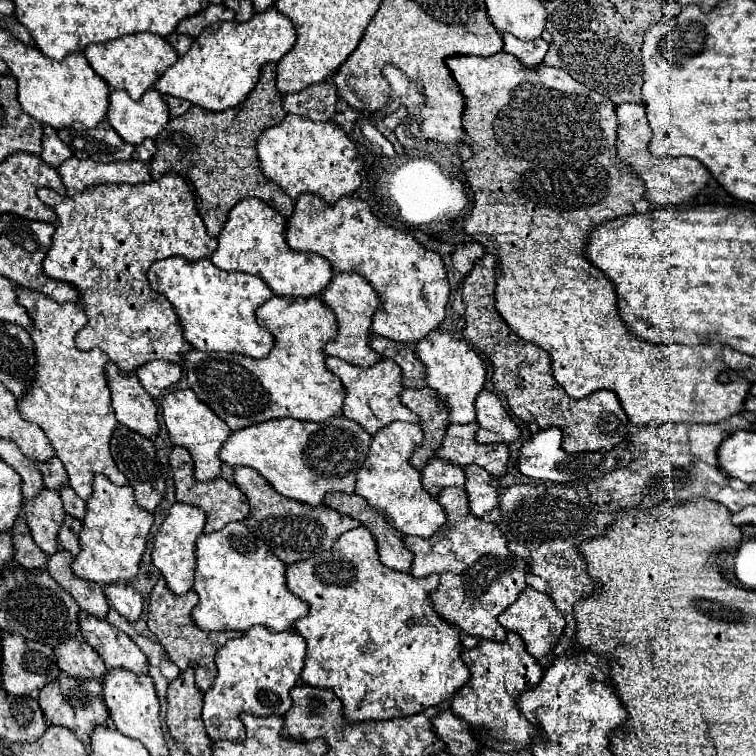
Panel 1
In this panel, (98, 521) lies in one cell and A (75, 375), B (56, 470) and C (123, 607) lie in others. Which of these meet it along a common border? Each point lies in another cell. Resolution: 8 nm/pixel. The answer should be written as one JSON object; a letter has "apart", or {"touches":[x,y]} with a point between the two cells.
{"A":{"touches":[106,478]},"B":"apart","C":{"touches":[116,583]}}

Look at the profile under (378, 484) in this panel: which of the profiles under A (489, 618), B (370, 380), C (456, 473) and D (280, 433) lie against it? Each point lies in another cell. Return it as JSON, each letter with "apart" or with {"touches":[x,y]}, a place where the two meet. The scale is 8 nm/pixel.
{"A":{"touches":[438,529]},"B":{"touches":[393,422]},"C":{"touches":[424,487]},"D":{"touches":[363,464]}}

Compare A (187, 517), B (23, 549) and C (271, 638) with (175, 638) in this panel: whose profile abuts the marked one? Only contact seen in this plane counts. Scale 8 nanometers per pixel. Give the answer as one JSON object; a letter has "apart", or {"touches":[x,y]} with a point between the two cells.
{"A":{"touches":[171,590]},"B":"apart","C":{"touches":[215,660]}}

